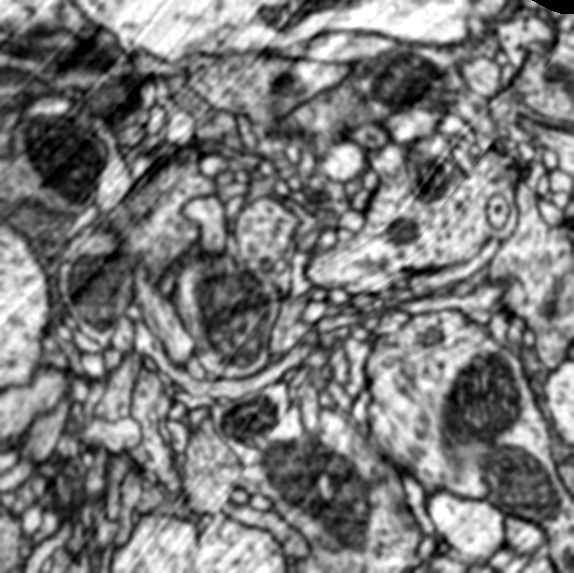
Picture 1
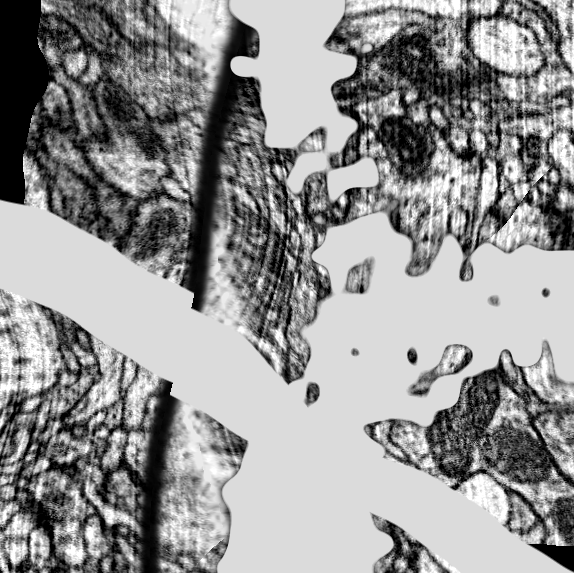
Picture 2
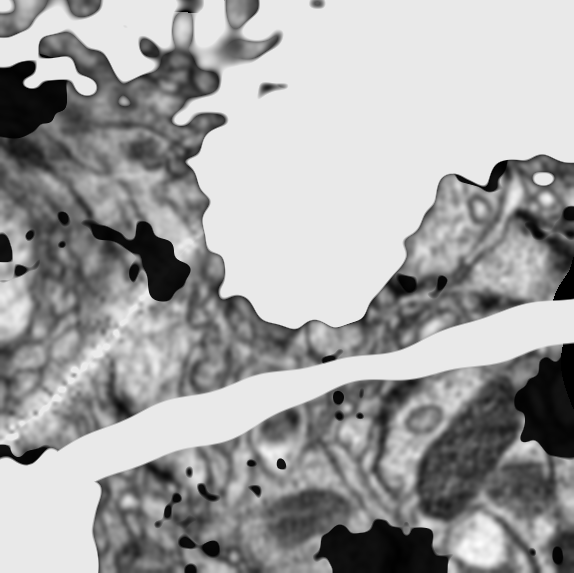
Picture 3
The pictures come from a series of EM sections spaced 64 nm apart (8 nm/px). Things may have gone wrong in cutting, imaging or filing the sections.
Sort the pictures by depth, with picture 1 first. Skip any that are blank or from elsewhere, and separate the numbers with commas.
1, 2, 3

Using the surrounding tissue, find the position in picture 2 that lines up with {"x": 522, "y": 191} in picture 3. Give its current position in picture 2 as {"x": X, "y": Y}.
{"x": 497, "y": 183}

